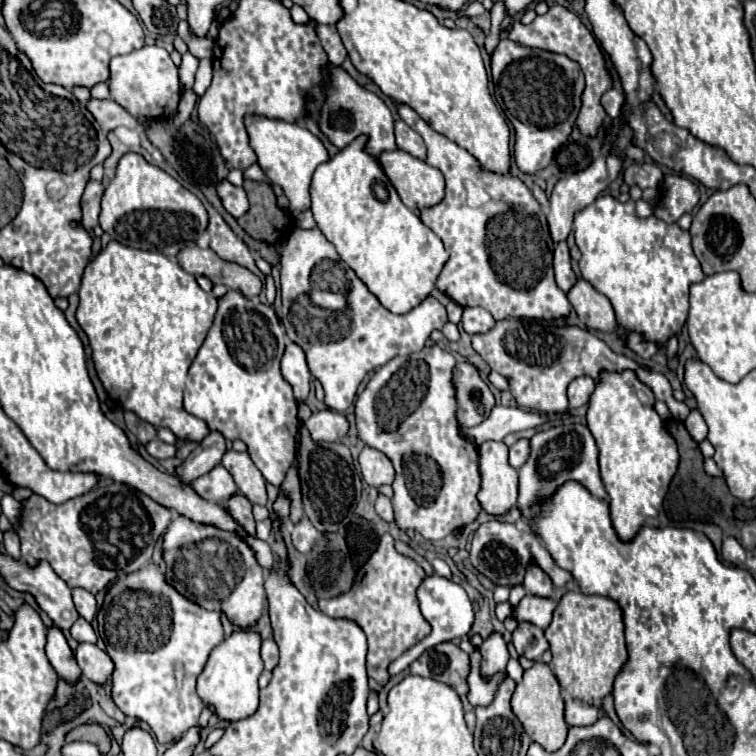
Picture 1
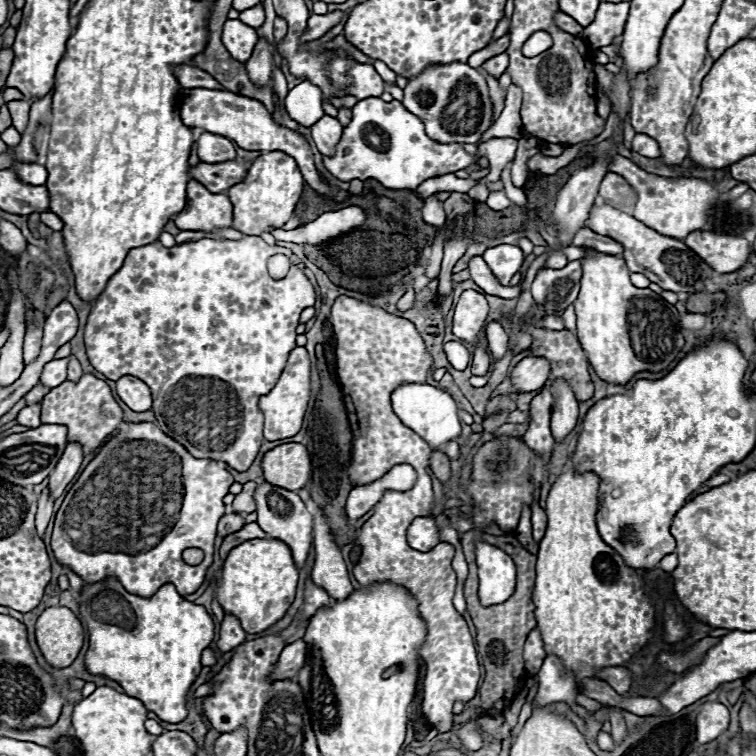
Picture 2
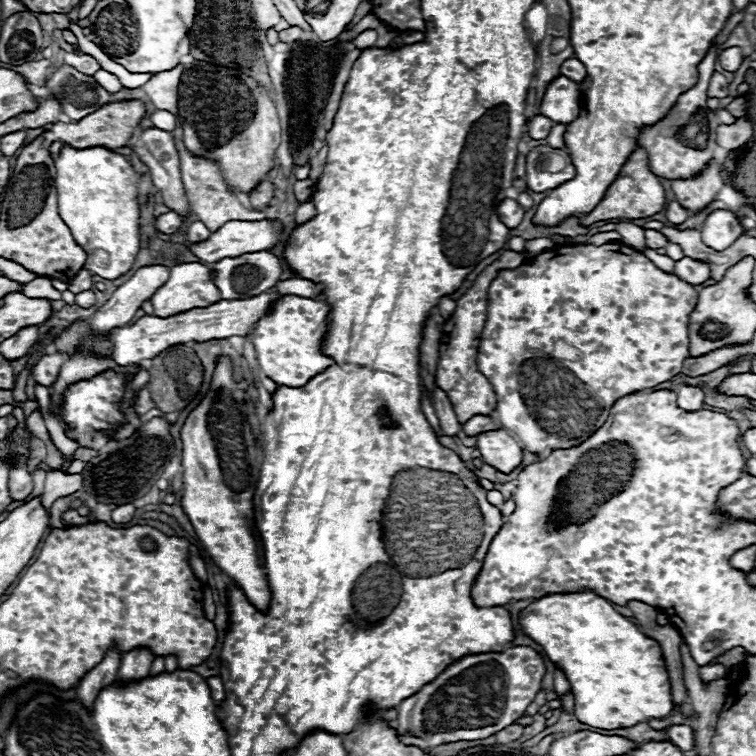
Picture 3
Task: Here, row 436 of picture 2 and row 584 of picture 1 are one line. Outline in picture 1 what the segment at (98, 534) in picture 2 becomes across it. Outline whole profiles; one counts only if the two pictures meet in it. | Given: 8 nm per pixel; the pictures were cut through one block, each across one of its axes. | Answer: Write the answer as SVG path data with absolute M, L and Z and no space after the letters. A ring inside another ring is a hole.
M146 564L144 568L110 584L96 620L100 626L100 638L106 642L106 654L114 662L114 672L110 678L114 704L126 716L146 722L160 744L170 744L182 738L188 726L198 722L204 708L204 702L196 694L196 678L202 672L210 650L224 638L220 614L214 610L204 610L196 602L184 598L166 582L158 564Z

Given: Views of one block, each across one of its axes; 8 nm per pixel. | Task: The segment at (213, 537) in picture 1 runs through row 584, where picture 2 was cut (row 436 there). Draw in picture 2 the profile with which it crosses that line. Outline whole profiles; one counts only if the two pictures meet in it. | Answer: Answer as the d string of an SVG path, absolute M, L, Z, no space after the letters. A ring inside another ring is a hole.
M242 236L240 240L212 240L212 238L202 238L196 242L186 242L186 244L176 244L172 248L164 248L160 242L156 244L148 244L142 248L134 248L128 252L122 268L108 280L104 292L96 298L88 322L86 322L86 330L84 330L84 342L86 342L86 354L90 364L104 374L110 380L116 380L120 376L136 376L140 380L144 380L150 390L152 390L152 410L156 414L156 424L174 440L178 440L192 456L196 458L214 458L220 462L226 462L230 468L244 472L250 468L250 464L254 462L260 444L264 440L262 436L262 412L258 410L258 400L260 396L268 394L274 386L276 380L280 378L280 372L284 370L284 364L288 362L288 356L292 352L292 348L296 348L296 326L298 326L298 318L300 312L304 308L314 306L316 294L314 288L310 284L310 280L298 270L298 266L290 266L290 272L286 278L282 280L272 280L268 276L266 270L266 262L270 256L274 254L292 254L290 250L282 248L282 246L268 246L260 236ZM162 346L168 346L170 350L174 350L174 356L166 358L160 350Z

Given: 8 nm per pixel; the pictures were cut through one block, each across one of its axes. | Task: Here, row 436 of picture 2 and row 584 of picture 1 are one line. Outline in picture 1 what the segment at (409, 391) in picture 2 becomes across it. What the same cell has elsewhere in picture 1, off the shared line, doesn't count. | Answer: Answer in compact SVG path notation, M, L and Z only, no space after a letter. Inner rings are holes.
M438 574L426 578L422 584L420 584L420 590L418 590L418 600L420 600L420 610L424 614L424 618L430 622L432 626L432 632L430 636L426 636L420 644L412 646L408 652L404 652L400 658L396 658L390 666L388 666L388 674L390 676L396 676L400 674L404 668L410 666L410 662L414 662L424 650L440 644L440 642L446 642L446 640L454 640L454 638L462 638L470 632L472 624L474 624L474 610L472 610L472 602L468 598L468 594L464 592L464 588L452 580L446 580Z

